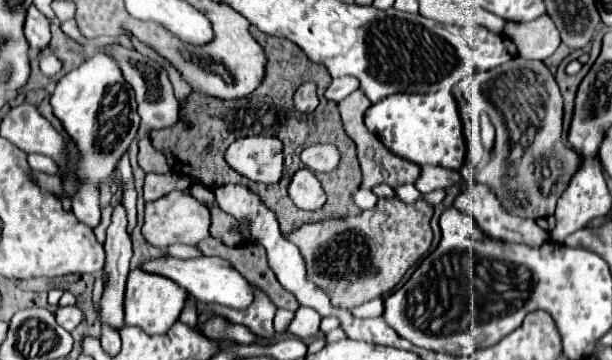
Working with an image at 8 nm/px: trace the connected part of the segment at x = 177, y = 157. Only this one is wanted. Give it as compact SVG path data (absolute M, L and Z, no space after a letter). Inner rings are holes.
M253 25L249 27L249 33L255 35L255 41L263 47L265 57L267 57L267 69L265 69L265 77L263 77L259 89L255 89L255 93L251 93L247 97L227 99L227 101L203 95L203 93L191 93L185 99L185 105L179 109L179 119L175 125L149 133L151 145L155 149L163 151L169 167L175 173L185 173L189 177L195 177L199 183L207 185L209 189L217 189L221 185L235 183L235 185L245 185L253 193L259 193L261 201L275 213L281 233L295 231L297 227L301 227L307 221L323 221L329 217L345 217L351 213L359 213L361 209L355 207L355 203L351 199L351 193L361 185L361 167L359 167L359 161L355 155L355 143L343 131L337 103L331 103L323 97L323 91L331 83L331 75L327 73L327 69L323 65L309 61L309 57L293 41L287 41L283 37L279 39L279 37L265 35L259 29L255 29ZM307 81L313 81L317 85L317 95L319 95L319 107L311 115L299 113L293 107L293 93L297 91L299 85L303 85ZM247 135L271 135L271 137L277 137L283 141L285 169L283 169L283 177L279 183L275 183L275 185L259 183L257 185L227 167L227 163L223 159L227 145L231 145L237 137L247 137ZM315 143L335 145L341 153L341 161L335 171L331 171L327 175L317 173L317 179L321 181L321 187L327 195L327 203L323 205L323 209L303 211L303 209L295 207L293 201L289 199L287 185L291 179L291 169L303 169L303 163L299 161L299 153L305 147L315 145Z

